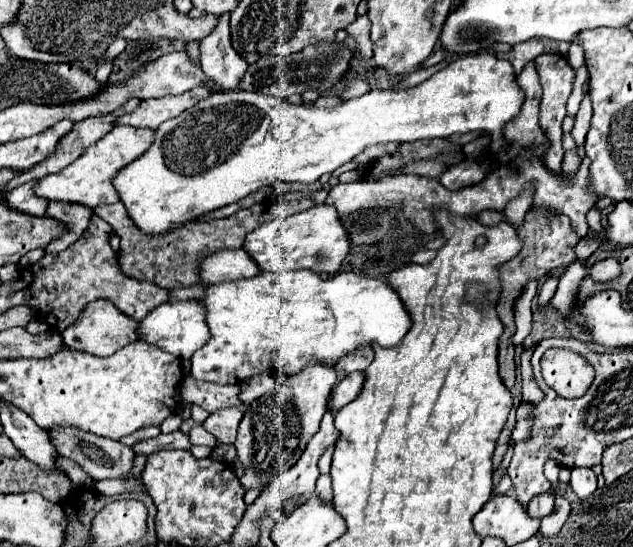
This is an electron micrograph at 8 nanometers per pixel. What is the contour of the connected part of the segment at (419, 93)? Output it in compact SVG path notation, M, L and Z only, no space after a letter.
M478 52L474 56L460 56L444 70L436 72L422 84L392 92L370 90L360 98L352 98L342 106L324 110L314 106L294 106L288 100L262 96L246 90L212 92L210 98L198 102L180 116L162 122L156 140L148 152L118 172L114 186L128 216L144 234L160 234L174 224L186 224L200 214L212 212L226 204L238 202L244 196L272 186L278 180L312 184L322 174L334 172L338 166L356 158L366 146L386 142L414 142L424 138L446 138L450 134L484 132L496 136L512 122L524 104L524 92L516 82L516 74L508 60L496 58L492 52Z

